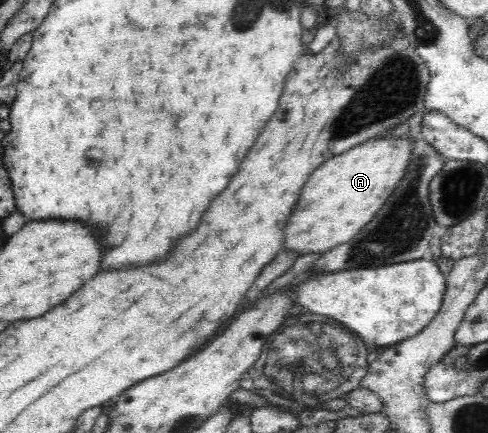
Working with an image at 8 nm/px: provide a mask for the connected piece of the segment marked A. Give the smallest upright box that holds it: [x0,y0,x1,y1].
[284,136,415,255]

